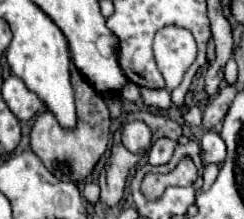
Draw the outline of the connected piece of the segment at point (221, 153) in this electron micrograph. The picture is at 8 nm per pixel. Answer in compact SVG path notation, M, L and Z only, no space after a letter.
M205 132L201 138L201 150L203 150L203 162L209 164L221 164L225 160L225 142L217 132Z

